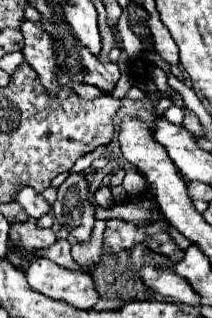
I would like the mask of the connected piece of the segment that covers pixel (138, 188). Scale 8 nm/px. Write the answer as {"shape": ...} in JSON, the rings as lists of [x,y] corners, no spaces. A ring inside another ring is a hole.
{"shape":[[[126,171],[126,177],[124,177],[122,185],[124,185],[124,189],[128,191],[130,197],[140,195],[140,193],[146,191],[146,179],[136,171]]]}

